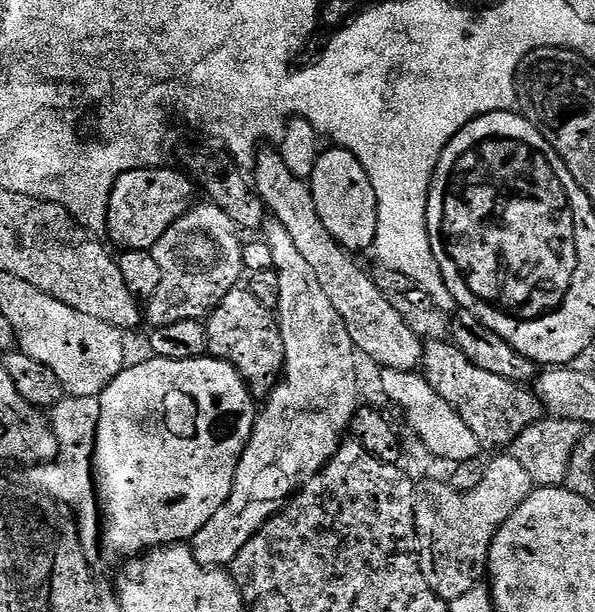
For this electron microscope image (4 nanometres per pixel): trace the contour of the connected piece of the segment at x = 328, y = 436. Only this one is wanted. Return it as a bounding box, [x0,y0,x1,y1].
[192,218,360,566]

